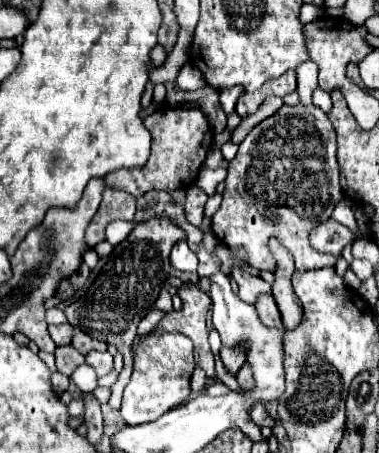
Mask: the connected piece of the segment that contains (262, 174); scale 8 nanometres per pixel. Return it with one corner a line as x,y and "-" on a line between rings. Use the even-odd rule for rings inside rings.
283,105
275,115
261,121
245,141
239,145
235,159
229,163
229,175
225,179
223,203
211,219
213,233
227,245
231,251
245,251
245,263
259,269
259,271
275,271
277,263
273,253
269,251
269,239
277,239
295,259
295,269
299,273
317,271
323,267
335,267
337,257
319,253
311,247
309,235
315,227
325,223
331,217
335,205
343,199
341,185
339,185
339,165
337,165
337,143
335,131
329,123
327,115
313,105

